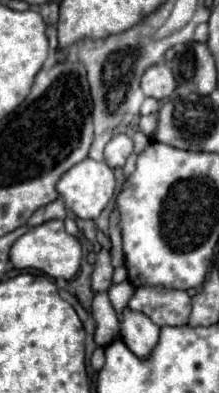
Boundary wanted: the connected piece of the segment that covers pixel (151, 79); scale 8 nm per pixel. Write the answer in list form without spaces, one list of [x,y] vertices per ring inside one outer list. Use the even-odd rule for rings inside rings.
[[[165,64],[149,66],[141,78],[141,90],[145,96],[165,100],[173,94],[177,82],[173,78],[173,72]]]

